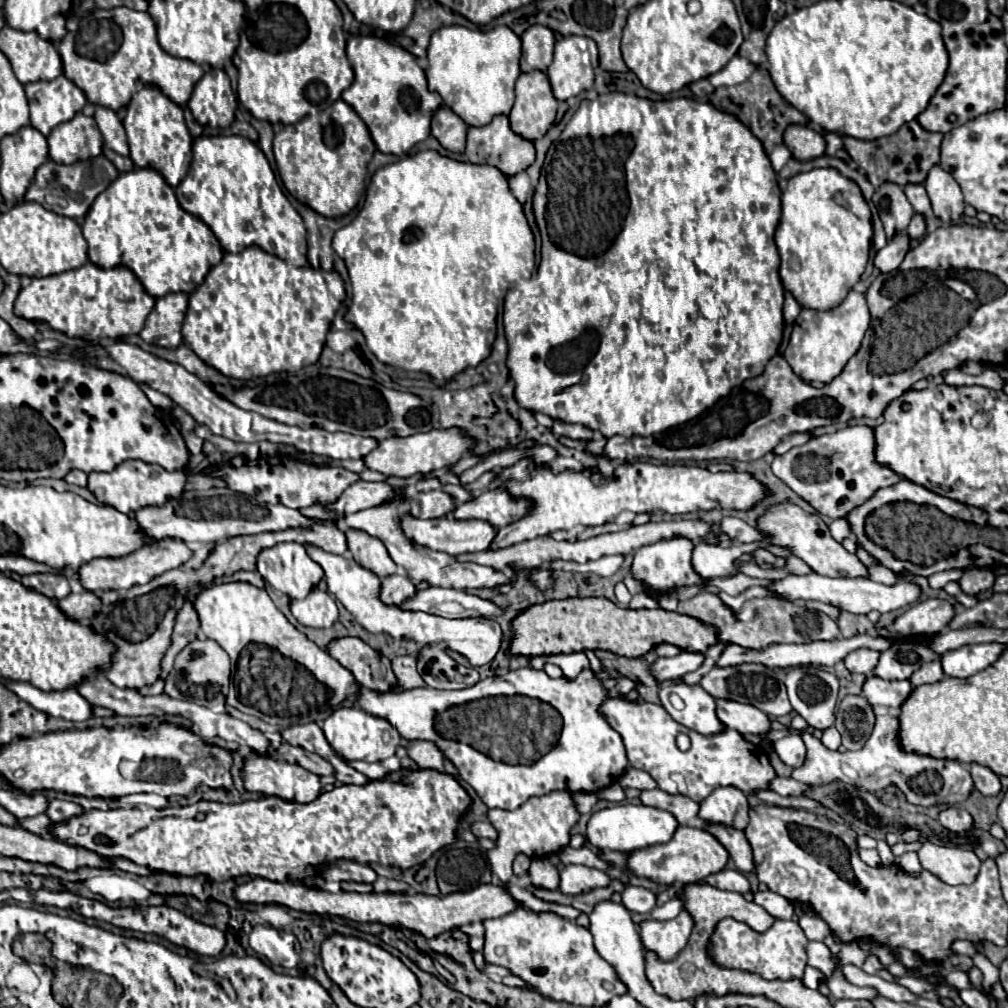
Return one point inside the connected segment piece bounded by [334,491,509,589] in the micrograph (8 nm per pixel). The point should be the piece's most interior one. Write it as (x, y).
(421, 564)

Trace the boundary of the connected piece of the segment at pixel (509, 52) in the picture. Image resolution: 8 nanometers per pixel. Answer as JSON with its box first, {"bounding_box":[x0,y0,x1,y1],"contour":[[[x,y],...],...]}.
{"bounding_box":[425,25,521,127],"contour":[[[459,25],[441,27],[431,37],[427,57],[429,57],[429,69],[425,71],[425,75],[429,81],[429,89],[437,91],[443,97],[443,103],[451,107],[467,125],[481,127],[481,125],[487,125],[495,115],[509,115],[515,99],[515,93],[513,93],[515,81],[521,75],[521,69],[519,69],[521,39],[509,27],[499,25],[489,31],[473,31]]]}

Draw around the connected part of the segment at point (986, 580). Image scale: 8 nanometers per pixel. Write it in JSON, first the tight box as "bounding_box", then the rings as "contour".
{"bounding_box":[959,567,995,595],"contour":[[[969,567],[963,569],[963,577],[959,579],[961,589],[967,595],[981,595],[993,587],[995,573],[989,567]]]}

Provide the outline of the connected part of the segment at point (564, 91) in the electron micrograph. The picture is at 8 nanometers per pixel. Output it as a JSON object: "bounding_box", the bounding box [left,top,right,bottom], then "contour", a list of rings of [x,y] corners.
{"bounding_box":[549,35,599,101],"contour":[[[570,35],[555,43],[549,81],[557,101],[565,101],[594,85],[594,70],[599,65],[598,48],[591,38]]]}

